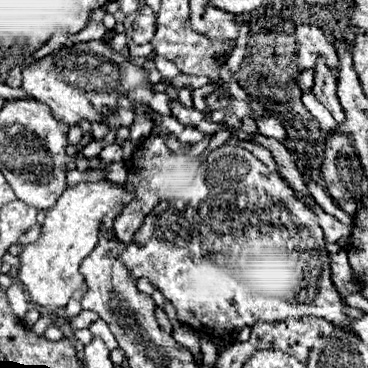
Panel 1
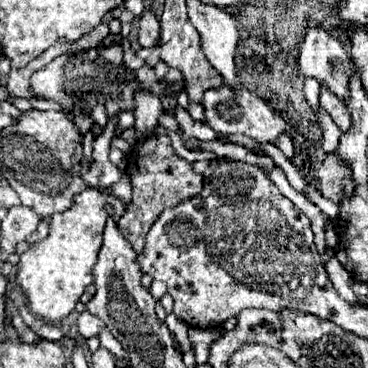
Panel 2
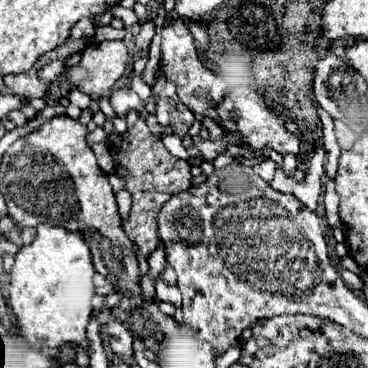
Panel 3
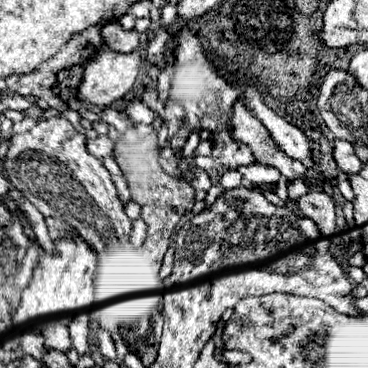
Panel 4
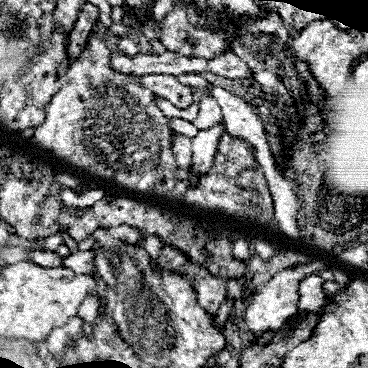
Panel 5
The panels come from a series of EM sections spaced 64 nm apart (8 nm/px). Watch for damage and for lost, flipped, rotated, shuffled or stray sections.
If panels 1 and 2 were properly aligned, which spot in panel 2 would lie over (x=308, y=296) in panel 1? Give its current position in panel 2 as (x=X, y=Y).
(x=300, y=294)

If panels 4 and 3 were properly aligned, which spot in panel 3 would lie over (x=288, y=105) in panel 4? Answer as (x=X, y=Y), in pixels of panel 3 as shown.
(x=288, y=98)

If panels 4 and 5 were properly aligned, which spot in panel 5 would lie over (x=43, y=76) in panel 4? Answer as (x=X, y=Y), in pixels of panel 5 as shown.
(x=259, y=363)

